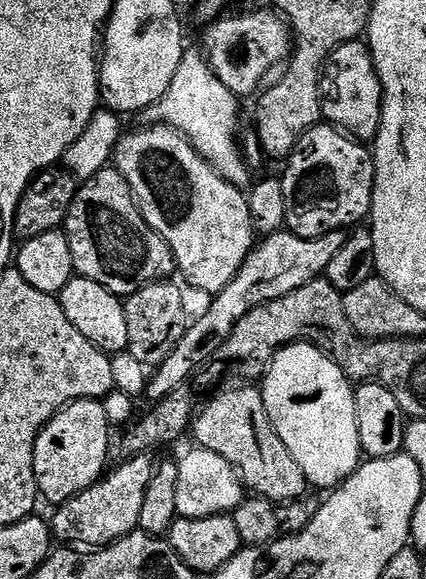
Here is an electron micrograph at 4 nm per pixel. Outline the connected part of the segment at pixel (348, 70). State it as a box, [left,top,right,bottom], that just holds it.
[320,41,384,145]

